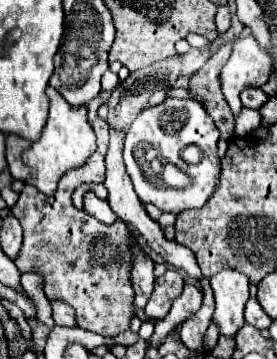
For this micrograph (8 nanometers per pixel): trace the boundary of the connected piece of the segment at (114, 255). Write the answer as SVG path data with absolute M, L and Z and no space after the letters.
M100 92L98 98L94 98L88 104L88 120L96 132L98 138L98 148L96 154L88 156L88 160L78 166L68 170L60 182L56 192L48 198L42 192L38 192L34 186L24 186L24 190L20 192L20 200L18 200L18 210L16 218L20 220L22 228L24 228L24 246L16 258L16 266L22 274L26 272L36 272L42 282L44 282L44 294L50 302L54 300L62 300L66 304L70 304L76 310L76 324L84 330L96 332L100 336L118 336L120 332L128 330L130 324L130 306L134 302L134 286L132 286L132 264L134 264L134 240L130 236L130 230L126 226L126 222L114 222L114 224L102 224L100 220L96 220L94 216L86 214L84 210L74 208L72 204L72 190L83 183L103 183L106 178L105 156L108 150L108 124L101 119L98 114L98 106L102 102L106 102L110 96L110 92Z

